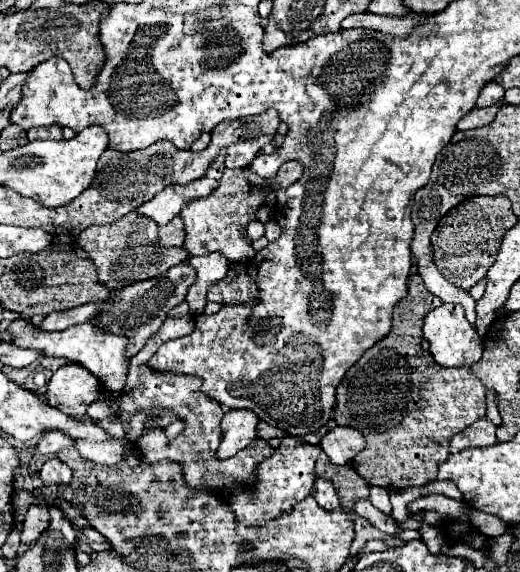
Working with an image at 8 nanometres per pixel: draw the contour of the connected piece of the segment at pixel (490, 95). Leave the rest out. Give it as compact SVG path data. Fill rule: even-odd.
M490 82L482 88L476 106L486 108L486 106L492 106L492 104L498 104L498 102L504 102L504 88L500 88L500 84L496 84L496 82Z

